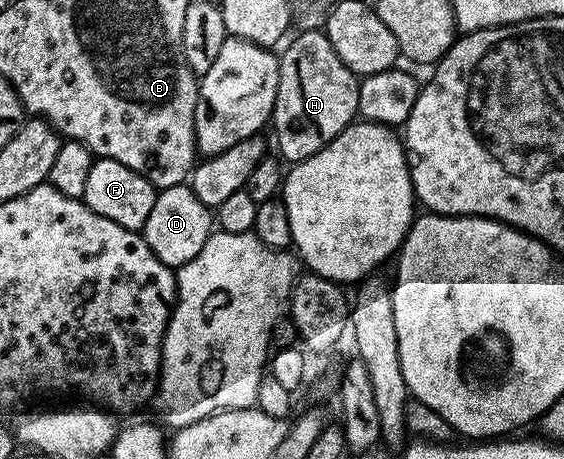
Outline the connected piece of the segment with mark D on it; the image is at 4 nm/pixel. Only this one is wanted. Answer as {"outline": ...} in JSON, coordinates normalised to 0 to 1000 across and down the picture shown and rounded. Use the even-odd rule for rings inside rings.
{"outline":[[[337,405],[291,407],[280,418],[271,438],[271,455],[264,462],[264,481],[257,481],[250,505],[254,521],[271,542],[271,551],[294,582],[314,586],[349,551],[356,551],[356,534],[378,510],[378,460],[362,447],[339,418]]]}

